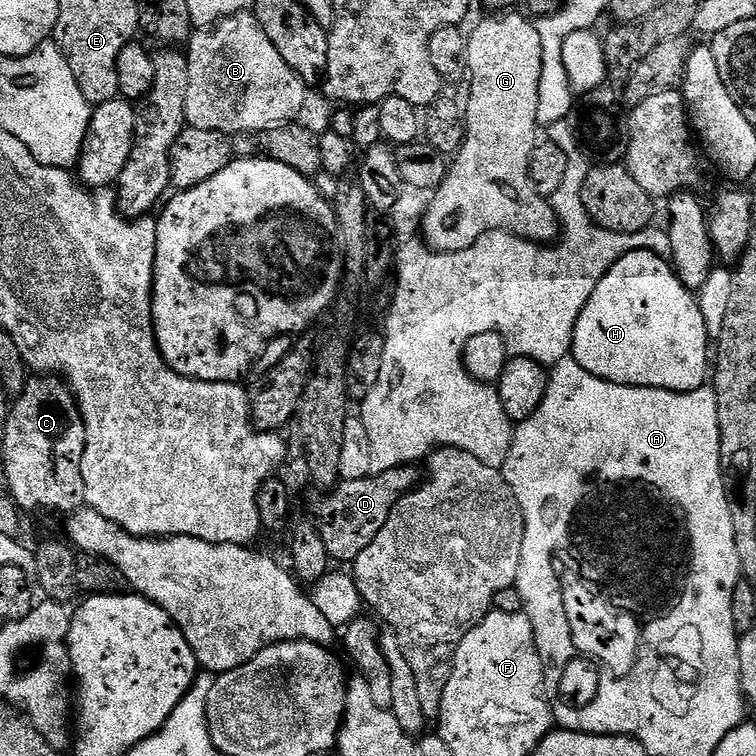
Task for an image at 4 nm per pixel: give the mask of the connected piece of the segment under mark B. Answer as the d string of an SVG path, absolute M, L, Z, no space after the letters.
M251 11L239 12L220 20L211 28L197 31L186 45L190 86L186 86L187 127L198 130L218 130L229 134L241 132L265 132L284 128L299 121L300 111L308 100L309 85L290 66L286 66L282 54L274 50L274 42L266 38L266 30L258 26Z

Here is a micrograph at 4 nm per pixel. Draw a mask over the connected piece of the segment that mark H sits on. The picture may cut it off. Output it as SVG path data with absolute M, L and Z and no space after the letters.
M655 252L626 254L594 286L590 302L578 314L570 353L573 360L594 378L635 388L657 388L667 392L693 392L705 387L710 376L710 337L699 299L676 276L665 257Z

